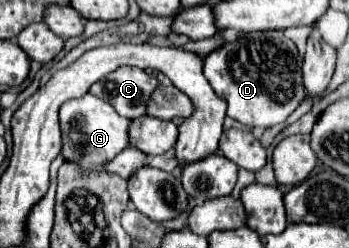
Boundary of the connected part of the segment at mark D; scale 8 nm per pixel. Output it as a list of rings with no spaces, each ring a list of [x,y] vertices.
[[[259,31],[209,53],[203,73],[217,97],[227,101],[227,115],[231,119],[247,127],[267,129],[283,123],[305,99],[301,63],[295,43],[283,37],[283,31]]]

